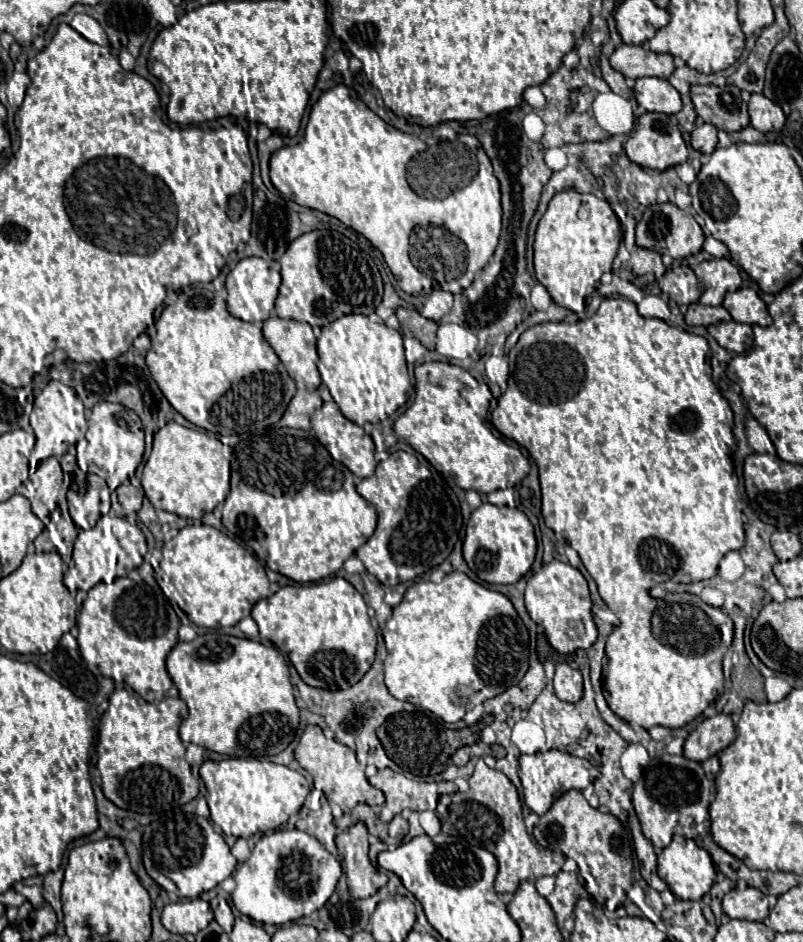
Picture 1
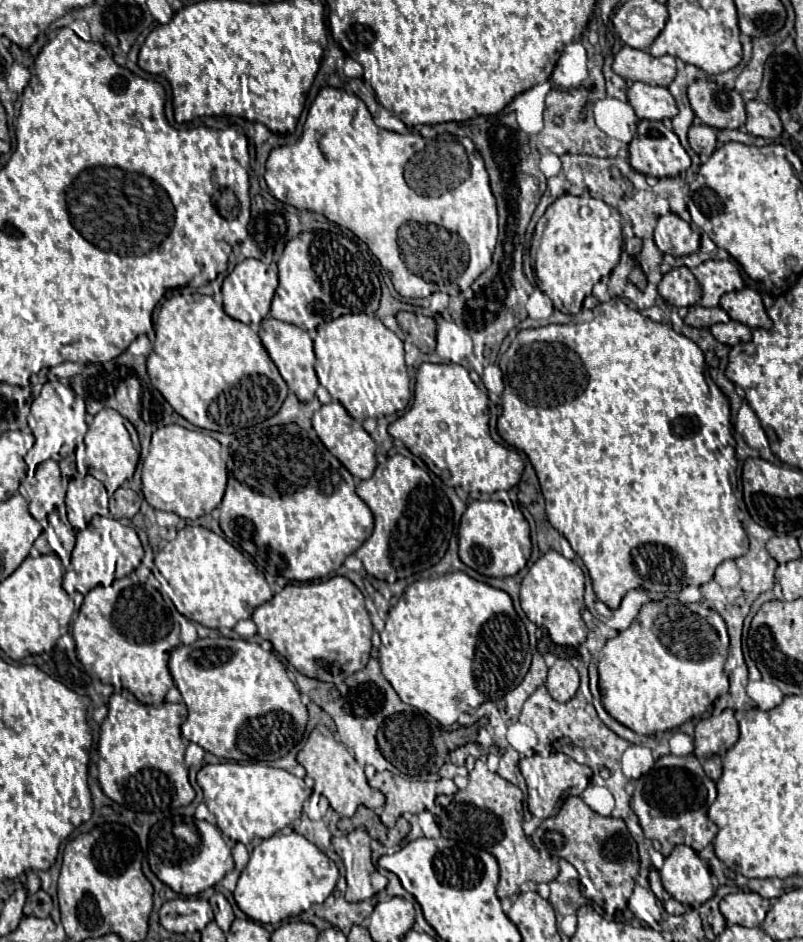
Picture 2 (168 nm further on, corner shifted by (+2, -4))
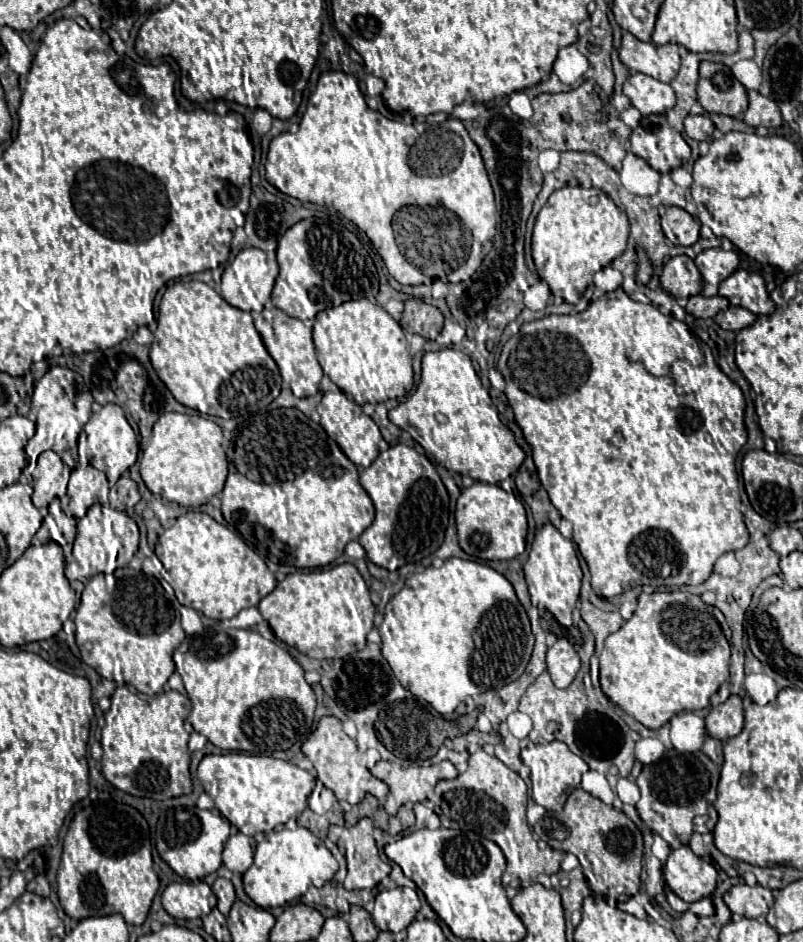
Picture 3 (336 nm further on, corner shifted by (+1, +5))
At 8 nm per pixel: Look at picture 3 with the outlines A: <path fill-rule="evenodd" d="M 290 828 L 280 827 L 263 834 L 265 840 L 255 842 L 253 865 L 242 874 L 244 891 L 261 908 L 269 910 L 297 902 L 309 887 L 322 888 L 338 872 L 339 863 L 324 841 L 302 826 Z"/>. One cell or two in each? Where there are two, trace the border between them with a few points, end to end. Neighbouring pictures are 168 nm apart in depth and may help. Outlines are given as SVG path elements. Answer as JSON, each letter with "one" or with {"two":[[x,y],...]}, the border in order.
{"A":"one"}

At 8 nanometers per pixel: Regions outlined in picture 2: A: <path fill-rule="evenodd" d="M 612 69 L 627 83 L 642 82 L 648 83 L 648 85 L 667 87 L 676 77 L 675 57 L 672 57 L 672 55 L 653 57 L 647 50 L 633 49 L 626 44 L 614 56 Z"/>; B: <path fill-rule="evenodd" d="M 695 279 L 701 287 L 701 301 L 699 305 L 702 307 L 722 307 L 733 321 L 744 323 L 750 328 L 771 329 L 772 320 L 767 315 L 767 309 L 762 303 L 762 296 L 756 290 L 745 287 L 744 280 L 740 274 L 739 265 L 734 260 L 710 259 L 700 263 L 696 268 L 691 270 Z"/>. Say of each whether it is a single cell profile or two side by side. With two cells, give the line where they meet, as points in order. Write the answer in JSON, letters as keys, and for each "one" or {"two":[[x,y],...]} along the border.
{"A":"one","B":{"two":[[745,287],[726,292],[719,299],[719,305]]}}

